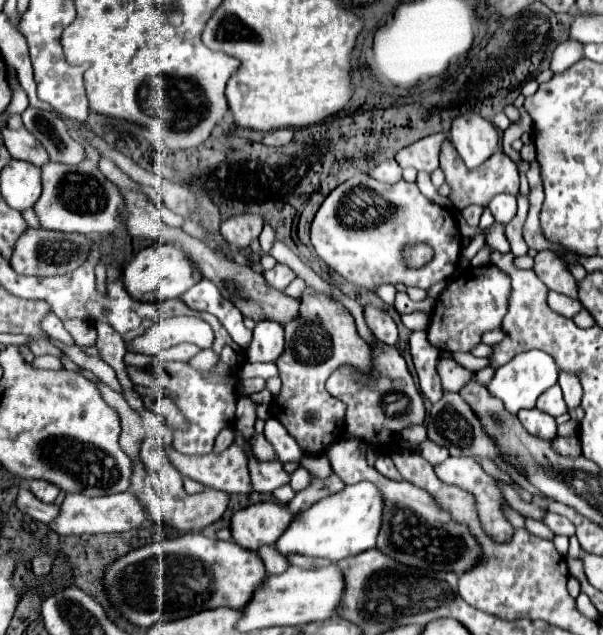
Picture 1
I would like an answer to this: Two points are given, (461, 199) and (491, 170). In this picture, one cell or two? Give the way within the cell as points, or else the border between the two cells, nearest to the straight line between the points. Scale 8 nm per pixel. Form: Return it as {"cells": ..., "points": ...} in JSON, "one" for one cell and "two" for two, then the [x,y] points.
{"cells":"one","points":[[463,193]]}

